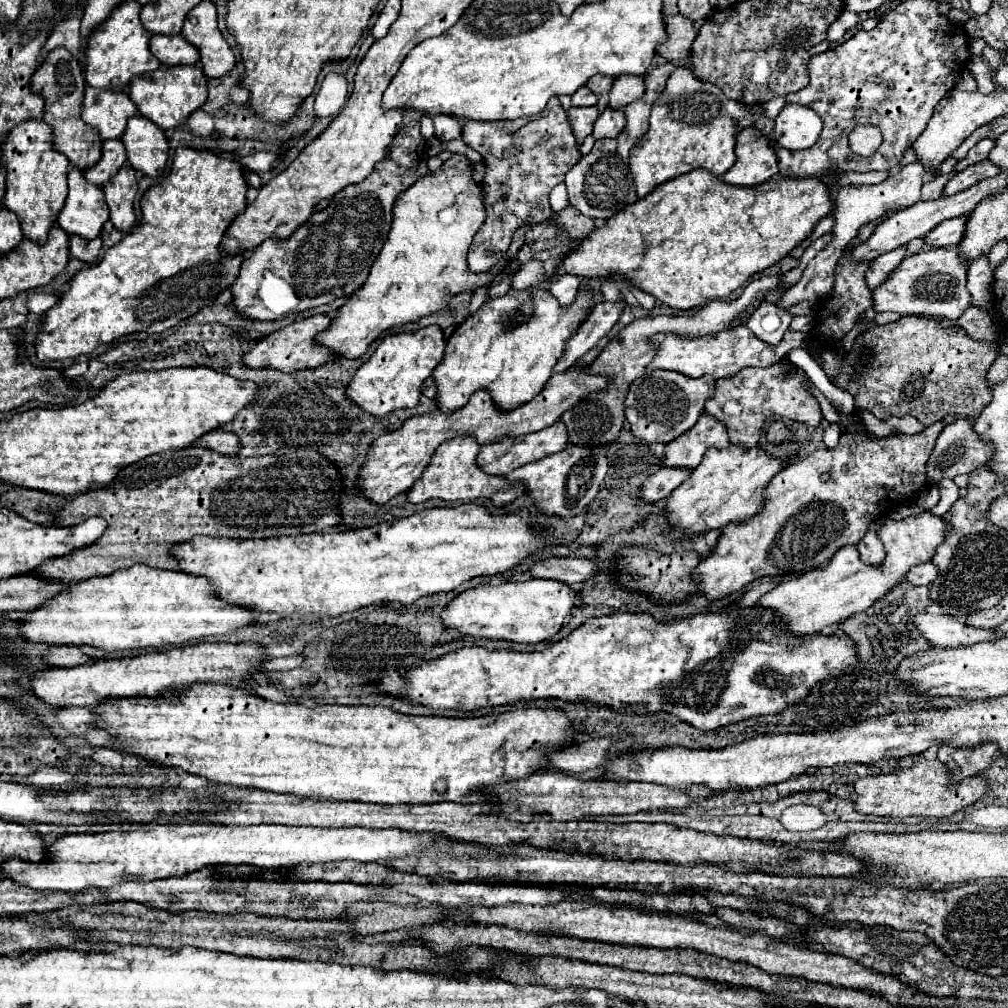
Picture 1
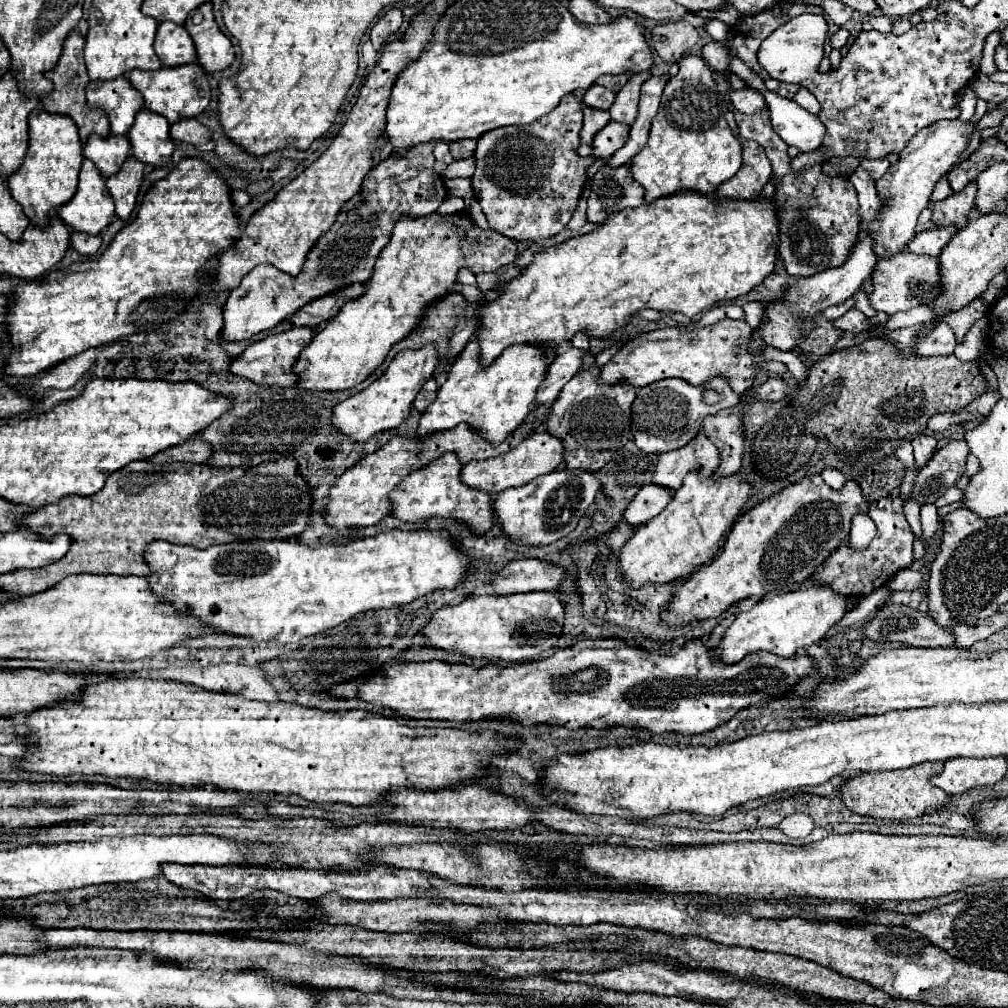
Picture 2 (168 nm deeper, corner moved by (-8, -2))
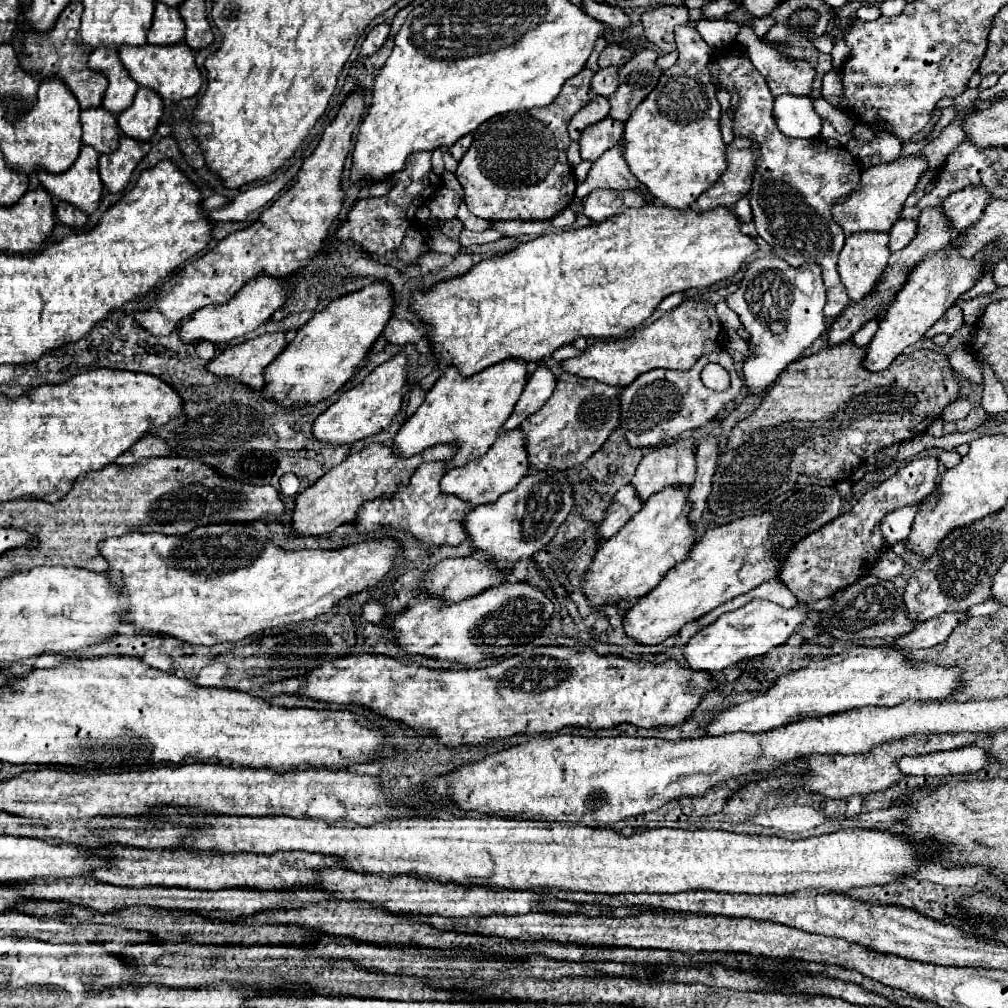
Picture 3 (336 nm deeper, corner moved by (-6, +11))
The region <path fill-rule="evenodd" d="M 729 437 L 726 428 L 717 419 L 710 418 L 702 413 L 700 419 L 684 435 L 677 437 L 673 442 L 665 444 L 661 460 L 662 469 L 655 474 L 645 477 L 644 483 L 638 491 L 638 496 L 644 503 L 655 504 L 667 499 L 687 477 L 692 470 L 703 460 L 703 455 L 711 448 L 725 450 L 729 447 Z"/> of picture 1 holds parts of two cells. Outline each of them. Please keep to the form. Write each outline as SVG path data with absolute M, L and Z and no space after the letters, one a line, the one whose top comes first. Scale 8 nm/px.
M702 413L700 419L684 435L665 444L661 460L662 468L695 470L703 455L711 448L725 450L729 447L726 428L717 419Z
M679 467L659 469L655 474L645 477L637 495L644 503L659 503L667 499L689 477L691 472L692 470Z

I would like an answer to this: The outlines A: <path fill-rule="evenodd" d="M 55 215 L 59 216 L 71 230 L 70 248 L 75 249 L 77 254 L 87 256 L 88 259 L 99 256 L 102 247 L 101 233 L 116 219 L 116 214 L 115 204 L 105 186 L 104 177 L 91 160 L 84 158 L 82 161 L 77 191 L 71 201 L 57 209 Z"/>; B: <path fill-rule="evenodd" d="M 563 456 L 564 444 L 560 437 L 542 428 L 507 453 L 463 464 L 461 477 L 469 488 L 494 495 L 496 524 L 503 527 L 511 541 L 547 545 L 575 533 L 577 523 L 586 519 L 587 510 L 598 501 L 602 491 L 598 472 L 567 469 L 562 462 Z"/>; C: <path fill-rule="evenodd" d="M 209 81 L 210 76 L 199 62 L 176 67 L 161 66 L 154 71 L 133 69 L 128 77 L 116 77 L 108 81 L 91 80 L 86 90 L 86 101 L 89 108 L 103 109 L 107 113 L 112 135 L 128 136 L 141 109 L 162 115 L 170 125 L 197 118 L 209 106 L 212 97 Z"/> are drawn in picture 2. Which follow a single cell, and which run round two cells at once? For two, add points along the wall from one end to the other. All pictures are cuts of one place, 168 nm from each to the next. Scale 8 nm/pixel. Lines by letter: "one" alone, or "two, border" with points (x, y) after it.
A: two, border (71, 231), (79, 230), (89, 234), (100, 235)
B: two, border (562, 464), (553, 470), (535, 476), (523, 484), (509, 487), (494, 495)
C: two, border (127, 77), (130, 84), (140, 93), (144, 108)

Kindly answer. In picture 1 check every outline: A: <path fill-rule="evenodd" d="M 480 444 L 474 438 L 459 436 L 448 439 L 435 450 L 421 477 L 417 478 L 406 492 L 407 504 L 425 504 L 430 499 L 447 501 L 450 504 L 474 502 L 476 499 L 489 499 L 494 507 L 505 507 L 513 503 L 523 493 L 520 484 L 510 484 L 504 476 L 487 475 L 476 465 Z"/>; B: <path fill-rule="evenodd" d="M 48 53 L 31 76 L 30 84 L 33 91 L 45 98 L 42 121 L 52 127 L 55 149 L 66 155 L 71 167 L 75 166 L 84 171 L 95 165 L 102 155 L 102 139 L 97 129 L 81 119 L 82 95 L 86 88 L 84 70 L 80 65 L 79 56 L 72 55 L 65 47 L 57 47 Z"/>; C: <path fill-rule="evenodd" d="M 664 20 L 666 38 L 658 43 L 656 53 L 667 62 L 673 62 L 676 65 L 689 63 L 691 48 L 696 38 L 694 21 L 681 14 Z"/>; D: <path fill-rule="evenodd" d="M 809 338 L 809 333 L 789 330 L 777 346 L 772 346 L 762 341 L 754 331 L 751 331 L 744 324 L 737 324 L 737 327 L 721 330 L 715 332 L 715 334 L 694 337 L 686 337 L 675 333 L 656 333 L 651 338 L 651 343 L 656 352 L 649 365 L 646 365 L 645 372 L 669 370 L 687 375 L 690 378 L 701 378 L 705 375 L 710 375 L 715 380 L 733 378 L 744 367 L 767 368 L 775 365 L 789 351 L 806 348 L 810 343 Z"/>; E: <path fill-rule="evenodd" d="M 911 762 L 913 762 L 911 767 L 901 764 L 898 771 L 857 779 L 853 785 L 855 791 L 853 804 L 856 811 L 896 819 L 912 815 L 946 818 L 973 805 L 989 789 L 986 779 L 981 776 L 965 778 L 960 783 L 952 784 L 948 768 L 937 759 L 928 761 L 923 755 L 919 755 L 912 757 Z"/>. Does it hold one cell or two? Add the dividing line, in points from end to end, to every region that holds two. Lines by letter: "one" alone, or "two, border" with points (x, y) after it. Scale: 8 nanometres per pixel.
A: one
B: one
C: one
D: one
E: one

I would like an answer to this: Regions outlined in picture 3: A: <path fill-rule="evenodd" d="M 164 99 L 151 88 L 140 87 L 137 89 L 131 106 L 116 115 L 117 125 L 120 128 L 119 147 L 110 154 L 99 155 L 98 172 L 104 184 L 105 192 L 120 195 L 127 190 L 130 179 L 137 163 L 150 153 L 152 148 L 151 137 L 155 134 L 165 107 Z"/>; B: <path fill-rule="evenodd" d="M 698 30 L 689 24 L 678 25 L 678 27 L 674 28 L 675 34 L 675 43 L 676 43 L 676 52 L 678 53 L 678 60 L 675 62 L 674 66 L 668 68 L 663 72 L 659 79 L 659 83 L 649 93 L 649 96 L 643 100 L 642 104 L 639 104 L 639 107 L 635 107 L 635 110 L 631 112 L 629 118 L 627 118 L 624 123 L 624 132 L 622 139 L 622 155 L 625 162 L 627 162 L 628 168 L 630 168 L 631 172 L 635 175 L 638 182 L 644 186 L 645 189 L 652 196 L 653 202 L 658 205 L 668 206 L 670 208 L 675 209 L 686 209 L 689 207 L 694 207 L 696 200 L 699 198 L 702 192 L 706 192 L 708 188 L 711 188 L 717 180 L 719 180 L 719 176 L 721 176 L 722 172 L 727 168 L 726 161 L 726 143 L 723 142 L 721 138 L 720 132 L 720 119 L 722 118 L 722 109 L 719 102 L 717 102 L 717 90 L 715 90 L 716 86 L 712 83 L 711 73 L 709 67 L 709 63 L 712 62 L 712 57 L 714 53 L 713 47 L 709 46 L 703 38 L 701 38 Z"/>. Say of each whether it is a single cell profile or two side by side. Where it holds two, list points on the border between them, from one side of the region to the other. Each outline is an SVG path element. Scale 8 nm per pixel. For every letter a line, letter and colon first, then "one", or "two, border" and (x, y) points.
A: two, border (121, 134), (136, 139), (150, 142)
B: one

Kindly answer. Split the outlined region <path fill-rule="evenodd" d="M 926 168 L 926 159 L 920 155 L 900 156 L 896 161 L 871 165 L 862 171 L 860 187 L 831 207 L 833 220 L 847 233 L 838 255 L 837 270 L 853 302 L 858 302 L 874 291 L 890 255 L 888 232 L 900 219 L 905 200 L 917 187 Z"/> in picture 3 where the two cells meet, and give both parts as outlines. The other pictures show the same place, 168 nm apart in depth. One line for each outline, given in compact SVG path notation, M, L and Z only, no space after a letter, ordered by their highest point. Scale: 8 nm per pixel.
M920 155L900 156L896 161L871 165L862 171L859 188L831 207L832 218L847 234L856 232L889 232L900 219L905 200L913 193L927 168Z
M856 232L847 234L841 253L838 255L837 270L843 285L847 289L850 300L858 302L870 295L875 289L876 281L882 276L889 259L887 232Z

